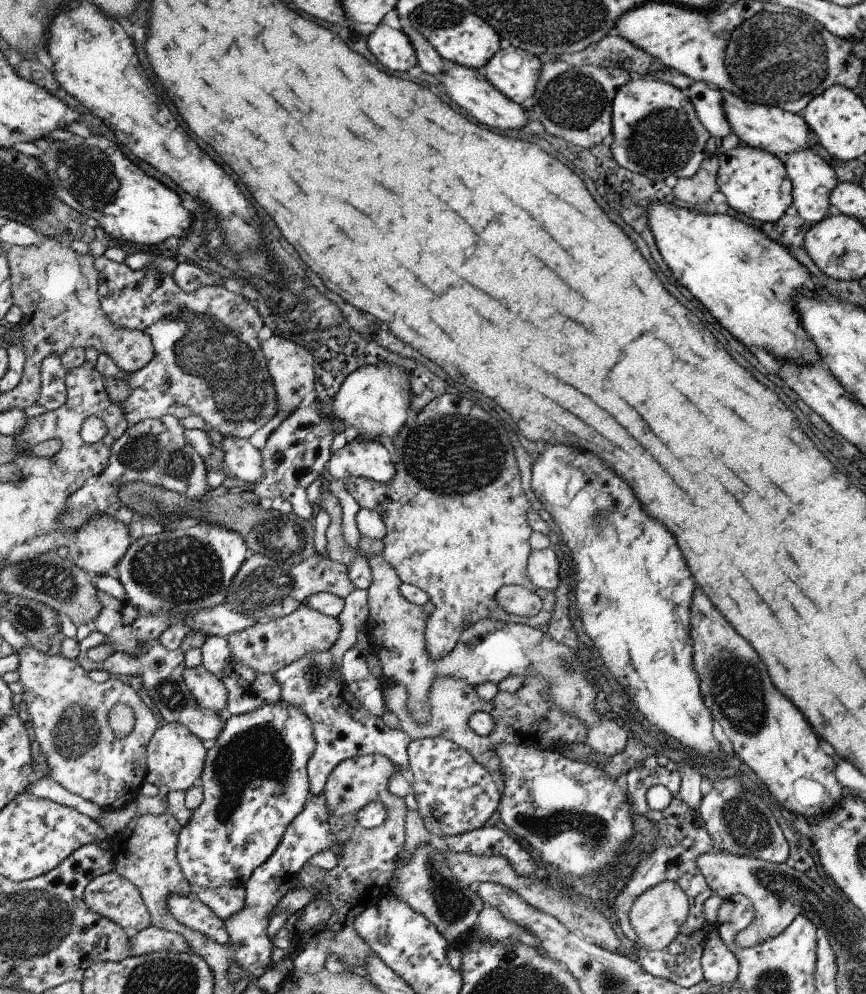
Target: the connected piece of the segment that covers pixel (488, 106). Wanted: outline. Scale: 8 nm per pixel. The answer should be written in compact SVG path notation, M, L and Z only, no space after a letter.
M450 64L441 74L440 80L446 88L446 94L450 96L450 100L460 106L462 110L466 110L466 114L470 114L476 122L484 124L484 126L490 126L490 128L500 128L500 130L508 130L508 128L518 128L523 130L532 119L530 113L528 113L522 106L516 102L506 98L500 90L496 90L486 76L483 76L478 72L478 69L468 68L456 64Z

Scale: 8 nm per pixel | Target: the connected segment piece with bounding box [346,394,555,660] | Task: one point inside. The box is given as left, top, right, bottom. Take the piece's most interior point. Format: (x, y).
(456, 515)

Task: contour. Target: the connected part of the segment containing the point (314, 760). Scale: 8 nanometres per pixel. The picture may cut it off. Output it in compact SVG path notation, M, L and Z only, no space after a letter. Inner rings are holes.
M330 651L310 652L298 662L277 670L274 680L280 684L282 699L292 706L302 706L308 718L315 726L317 749L308 762L311 798L323 794L328 776L342 761L360 755L382 754L393 764L400 766L406 778L410 779L408 743L411 741L406 732L398 728L389 728L378 716L370 714L360 706L355 696L350 694L346 683L338 684L334 678L336 666Z

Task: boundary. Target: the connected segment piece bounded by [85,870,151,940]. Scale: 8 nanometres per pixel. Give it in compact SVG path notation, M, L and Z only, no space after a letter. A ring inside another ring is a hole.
M115 870L100 875L94 881L91 881L86 888L85 900L88 908L123 926L131 940L140 930L147 929L151 925L151 911L148 910L146 903L143 901L143 895L139 887Z

